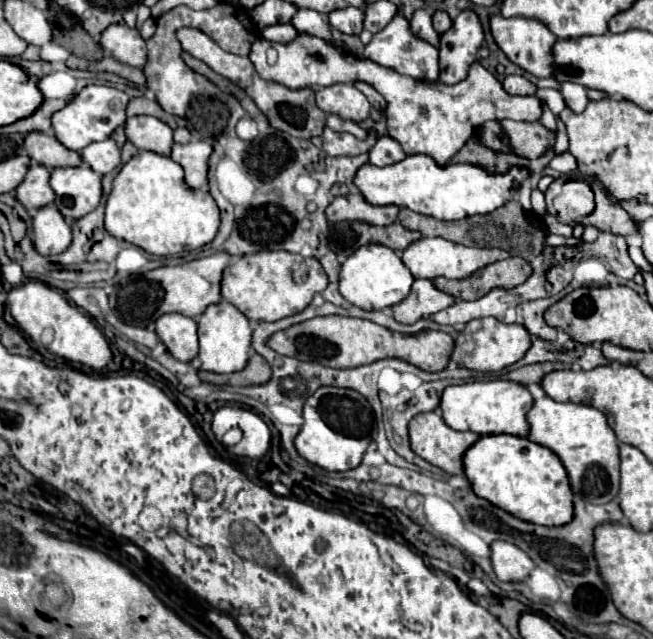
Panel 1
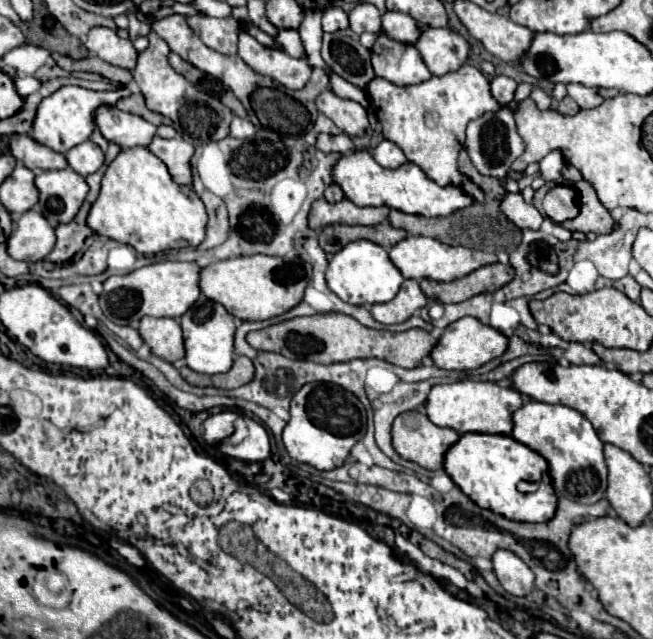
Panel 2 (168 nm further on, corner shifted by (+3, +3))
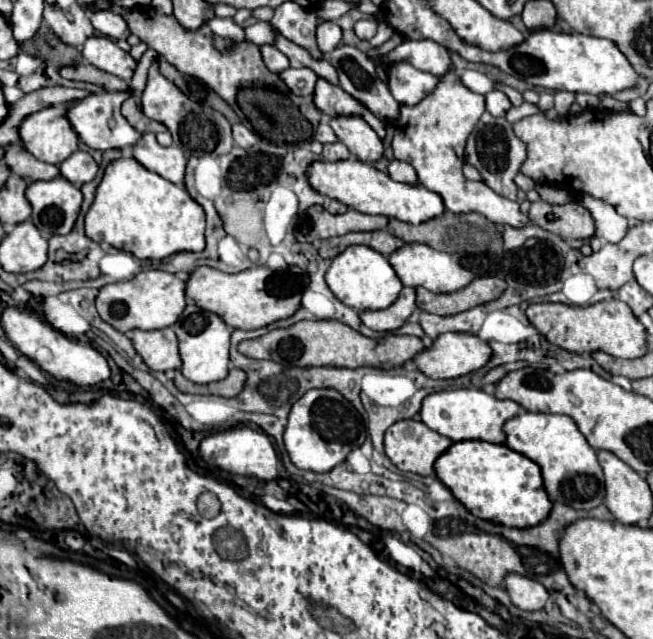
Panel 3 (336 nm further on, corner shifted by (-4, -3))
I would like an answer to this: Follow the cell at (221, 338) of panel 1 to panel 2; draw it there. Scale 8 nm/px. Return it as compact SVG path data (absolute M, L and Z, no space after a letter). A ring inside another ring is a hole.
M200 296L188 312L180 316L180 326L184 334L184 348L186 348L186 366L198 374L222 374L228 372L234 362L234 332L236 322L234 316L226 312L224 306Z

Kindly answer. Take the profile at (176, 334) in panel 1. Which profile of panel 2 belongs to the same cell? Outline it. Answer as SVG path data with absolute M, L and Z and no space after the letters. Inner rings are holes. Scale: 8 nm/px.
M144 316L140 320L138 332L144 340L144 344L150 346L150 352L166 362L176 362L180 358L184 358L184 338L182 338L182 328L174 318L152 318L152 316Z

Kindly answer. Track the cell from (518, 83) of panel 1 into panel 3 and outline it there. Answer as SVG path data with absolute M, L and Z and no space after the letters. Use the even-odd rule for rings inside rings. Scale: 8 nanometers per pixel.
M497 88L491 90L489 94L485 94L485 100L487 100L487 110L493 116L505 116L505 112L511 108L511 100L507 98L507 94Z

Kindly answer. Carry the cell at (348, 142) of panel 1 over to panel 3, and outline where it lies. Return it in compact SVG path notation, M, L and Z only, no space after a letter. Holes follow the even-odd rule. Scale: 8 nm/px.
M335 142L335 144L325 144L323 146L323 158L329 162L337 162L337 160L347 160L351 156L351 152L347 150L347 146L343 142Z

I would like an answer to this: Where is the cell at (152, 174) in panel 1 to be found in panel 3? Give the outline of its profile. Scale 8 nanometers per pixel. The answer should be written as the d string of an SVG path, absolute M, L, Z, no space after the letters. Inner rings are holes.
M135 158L113 160L103 174L103 180L97 188L95 202L85 216L85 232L95 242L107 242L113 248L131 252L141 260L163 260L177 252L201 252L205 248L205 212L189 196L183 186L171 184L159 174L141 166Z

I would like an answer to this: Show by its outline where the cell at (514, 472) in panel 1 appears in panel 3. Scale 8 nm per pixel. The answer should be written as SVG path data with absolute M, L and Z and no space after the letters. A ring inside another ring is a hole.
M483 440L455 442L437 458L435 472L453 496L471 514L483 520L511 528L529 528L545 522L551 514L553 502L543 488L541 468L505 444L491 444Z

